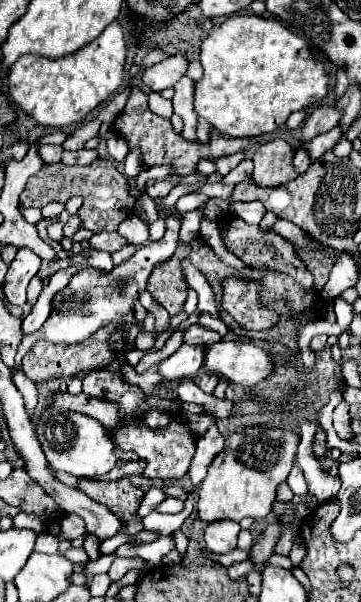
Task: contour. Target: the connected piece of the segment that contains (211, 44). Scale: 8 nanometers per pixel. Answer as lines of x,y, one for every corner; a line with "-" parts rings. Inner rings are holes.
261,16
227,18
203,40
201,64
205,74
195,84
195,110
231,138
273,132
289,114
323,100
329,86
325,62
317,62
309,42

